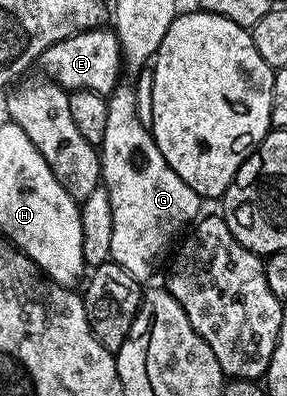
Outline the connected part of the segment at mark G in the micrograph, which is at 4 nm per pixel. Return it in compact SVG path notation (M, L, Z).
M121 84L107 99L106 136L102 136L98 153L102 189L110 196L110 212L114 216L111 261L126 268L137 280L145 280L159 268L160 261L162 266L177 239L201 217L202 199L158 152L151 129L138 116L135 85Z

